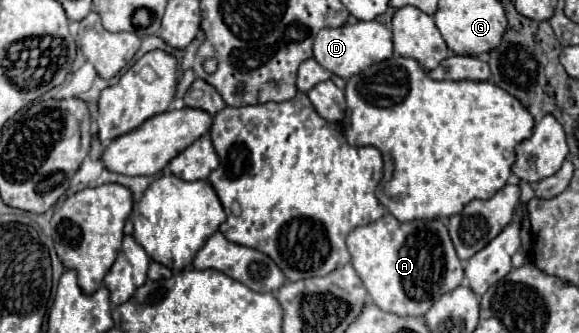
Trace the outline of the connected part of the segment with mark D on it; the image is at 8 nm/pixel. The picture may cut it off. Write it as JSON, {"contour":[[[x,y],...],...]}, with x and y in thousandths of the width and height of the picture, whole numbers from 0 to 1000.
{"contour":[[[651,60],[641,66],[617,66],[617,72],[596,72],[589,84],[558,84],[551,90],[547,114],[544,114],[544,138],[541,138],[541,168],[544,180],[568,210],[579,228],[589,234],[606,234],[627,210],[634,210],[637,198],[675,174],[679,162],[679,108],[675,90],[668,78],[661,78]]]}

